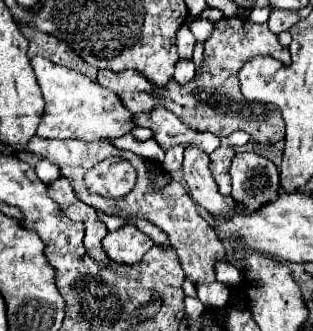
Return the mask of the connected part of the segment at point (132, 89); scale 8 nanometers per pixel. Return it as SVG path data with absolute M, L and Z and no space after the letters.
M240 16L222 18L214 22L214 30L210 38L204 42L204 64L196 72L192 82L186 82L184 86L180 86L178 82L156 86L148 82L148 78L144 78L138 70L122 70L122 72L98 70L98 84L116 92L122 98L124 106L134 114L154 110L156 106L164 106L192 130L212 132L216 136L228 136L236 130L244 130L256 142L274 144L284 140L284 118L280 110L272 104L250 104L248 100L242 98L236 68L242 68L242 60L250 60L252 56L258 54L278 58L284 66L289 66L292 62L290 52L282 48L276 40L278 36L270 32L266 24L240 20Z

